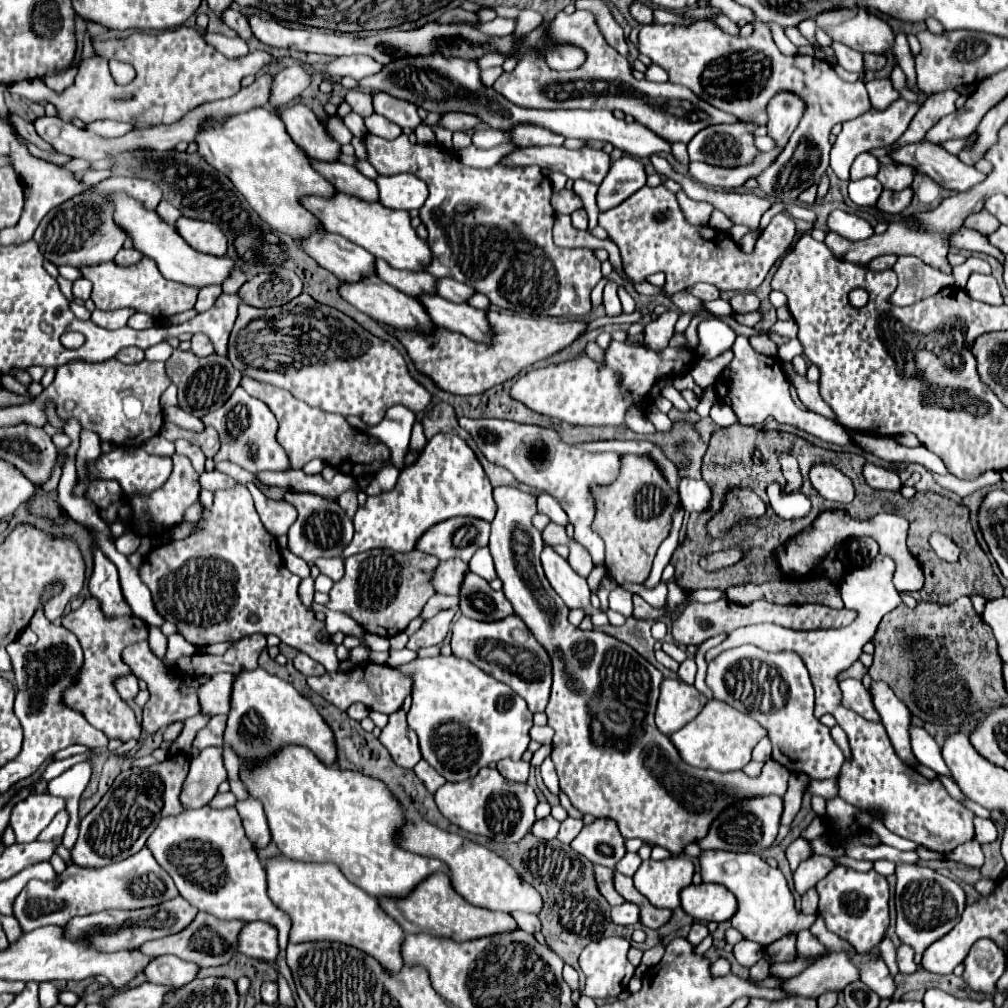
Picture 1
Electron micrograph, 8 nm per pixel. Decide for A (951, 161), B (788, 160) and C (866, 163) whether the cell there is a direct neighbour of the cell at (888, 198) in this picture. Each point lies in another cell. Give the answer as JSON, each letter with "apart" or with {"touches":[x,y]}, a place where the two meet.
{"A":"apart","B":"apart","C":"apart"}

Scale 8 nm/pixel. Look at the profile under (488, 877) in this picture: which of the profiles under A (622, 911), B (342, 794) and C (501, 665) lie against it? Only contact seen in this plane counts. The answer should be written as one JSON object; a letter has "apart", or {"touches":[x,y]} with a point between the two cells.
{"A":"apart","B":{"touches":[416,852]},"C":"apart"}

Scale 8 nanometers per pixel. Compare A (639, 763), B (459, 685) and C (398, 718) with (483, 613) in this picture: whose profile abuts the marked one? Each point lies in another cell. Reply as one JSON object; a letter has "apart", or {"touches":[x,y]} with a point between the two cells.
{"A":{"touches":[508,600]},"B":"apart","C":"apart"}

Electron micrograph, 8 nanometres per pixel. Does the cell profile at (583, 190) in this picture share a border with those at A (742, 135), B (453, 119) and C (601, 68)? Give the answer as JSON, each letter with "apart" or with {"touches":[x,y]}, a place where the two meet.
{"A":"apart","B":"apart","C":"apart"}

